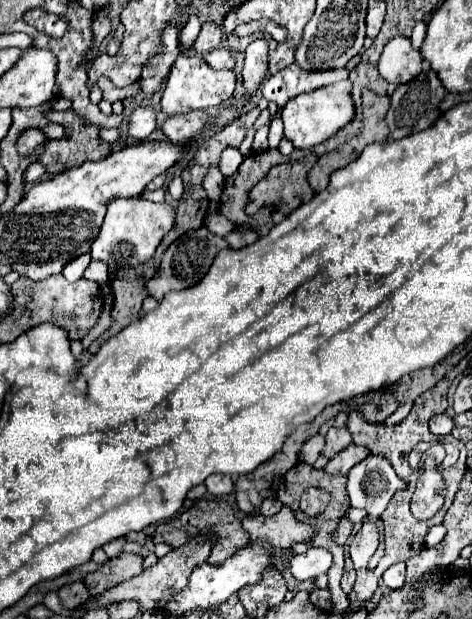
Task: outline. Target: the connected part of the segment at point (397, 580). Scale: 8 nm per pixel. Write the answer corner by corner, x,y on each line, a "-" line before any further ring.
398,562
398,564
390,566
390,568
384,572
384,576
382,576
384,584
386,584
390,590
402,588
404,578
406,578
406,564
404,564
404,562

